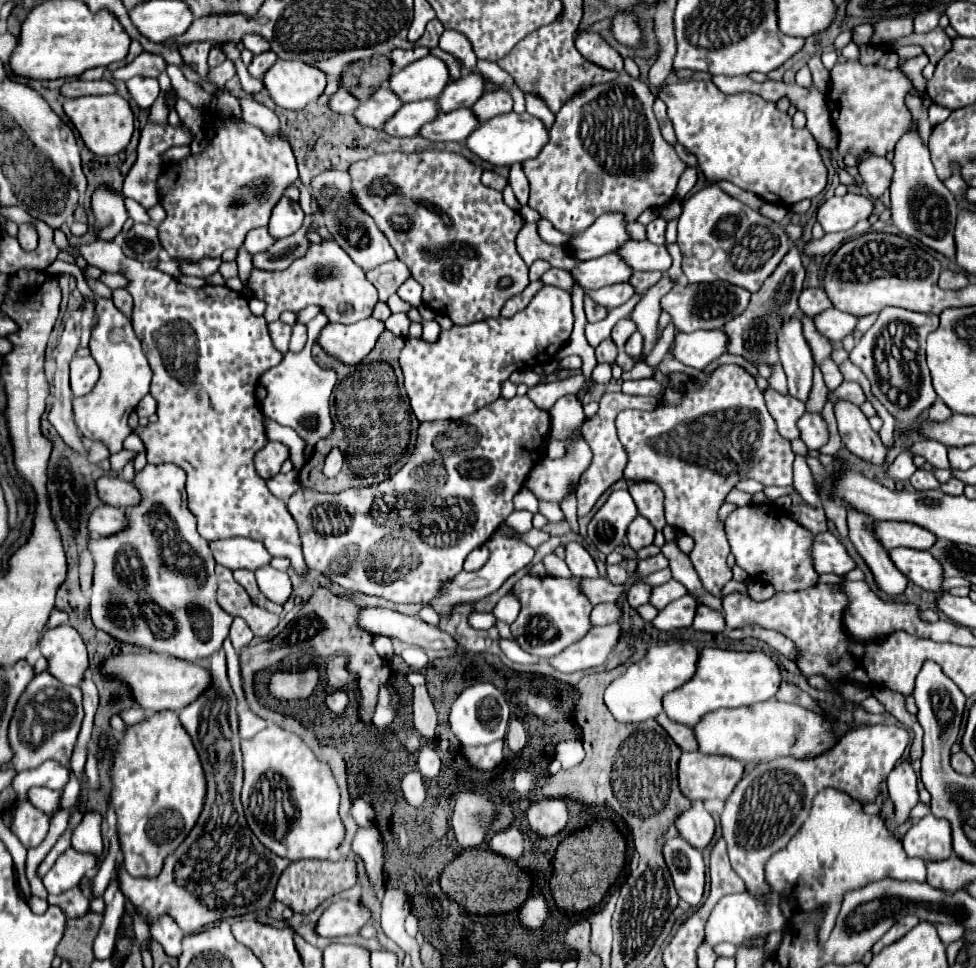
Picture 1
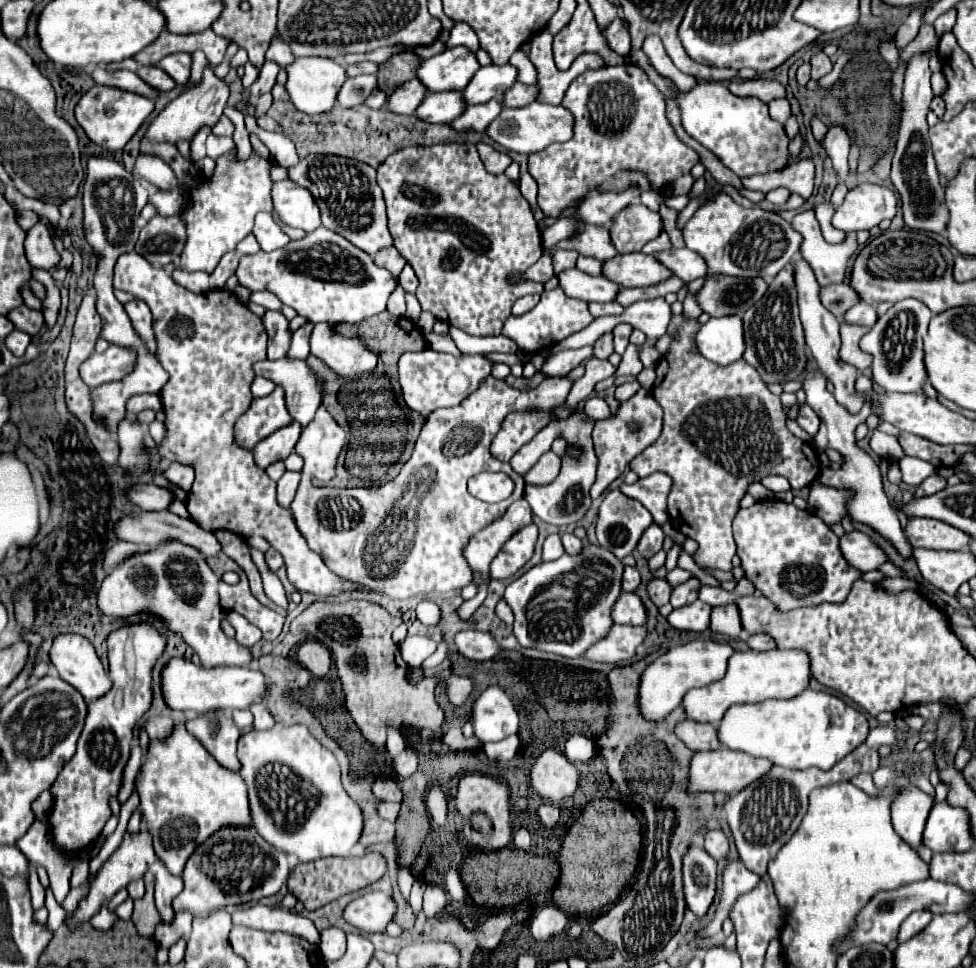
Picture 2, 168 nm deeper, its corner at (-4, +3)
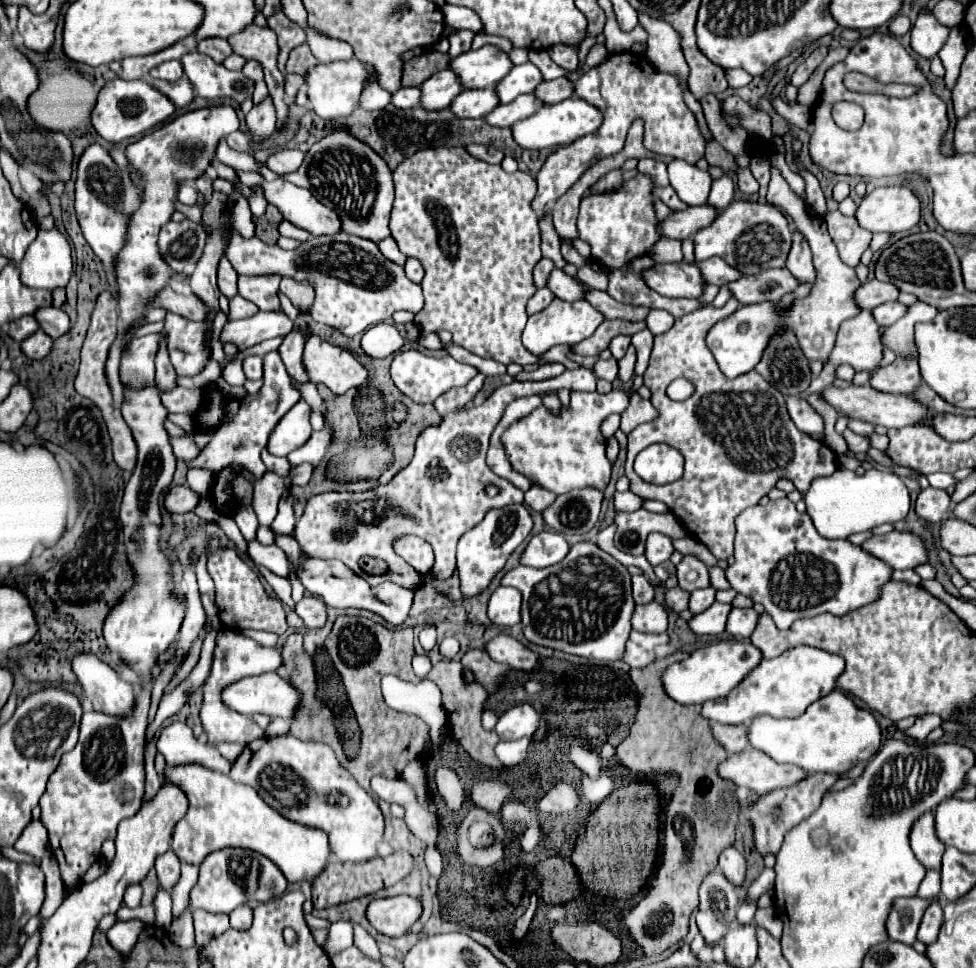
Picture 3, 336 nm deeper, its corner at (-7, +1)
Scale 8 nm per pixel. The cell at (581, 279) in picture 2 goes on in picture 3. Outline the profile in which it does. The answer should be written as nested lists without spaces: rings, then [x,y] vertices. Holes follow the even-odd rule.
[[[553,268],[553,272],[549,274],[549,280],[547,280],[547,288],[561,300],[565,302],[575,302],[575,300],[583,300],[585,294],[587,294],[587,284],[581,282],[579,278],[575,276],[569,276],[567,272],[559,270],[559,268]]]

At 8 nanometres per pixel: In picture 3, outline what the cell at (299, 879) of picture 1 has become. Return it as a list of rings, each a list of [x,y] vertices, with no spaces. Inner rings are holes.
[[[397,850],[397,852],[389,854],[387,858],[373,858],[369,862],[359,862],[359,864],[329,862],[327,868],[319,876],[315,876],[315,880],[311,880],[313,906],[317,910],[321,910],[321,908],[329,908],[329,906],[335,906],[341,902],[361,898],[365,894],[373,894],[373,892],[393,886],[395,882],[405,878],[411,868],[413,868],[413,858],[405,850]]]

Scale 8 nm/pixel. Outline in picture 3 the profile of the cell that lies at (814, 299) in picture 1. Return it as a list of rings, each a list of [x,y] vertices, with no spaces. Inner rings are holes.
[[[869,276],[869,280],[855,290],[855,304],[859,304],[861,310],[871,310],[883,302],[893,302],[897,296],[899,290],[893,284],[879,282]]]

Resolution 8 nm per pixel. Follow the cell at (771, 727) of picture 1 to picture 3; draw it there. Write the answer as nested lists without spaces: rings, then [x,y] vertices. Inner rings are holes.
[[[833,690],[827,696],[819,698],[815,704],[811,704],[811,708],[807,708],[807,712],[803,712],[797,718],[757,716],[757,720],[751,722],[747,726],[747,730],[749,730],[747,740],[753,748],[767,752],[767,756],[771,756],[775,762],[795,764],[795,766],[803,768],[807,774],[813,774],[813,772],[829,772],[829,774],[849,772],[857,762],[869,760],[879,750],[879,744],[881,744],[881,728],[879,728],[877,720],[873,718],[873,714],[867,710],[859,710],[853,704],[853,700],[839,690]]]

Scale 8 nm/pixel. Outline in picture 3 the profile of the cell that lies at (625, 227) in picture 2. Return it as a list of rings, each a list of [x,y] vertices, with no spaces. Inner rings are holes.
[[[695,206],[695,208],[683,210],[683,212],[673,212],[663,222],[659,222],[659,236],[677,238],[677,240],[691,238],[697,230],[711,224],[711,220],[717,216],[717,212],[719,210],[715,210],[711,206]]]

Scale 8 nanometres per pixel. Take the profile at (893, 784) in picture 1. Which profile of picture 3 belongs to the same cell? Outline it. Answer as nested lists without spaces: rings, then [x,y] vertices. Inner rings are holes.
[[[931,812],[919,816],[915,826],[911,828],[909,840],[911,840],[913,854],[919,858],[919,862],[925,868],[935,868],[935,870],[941,868],[941,856],[945,852],[945,846],[937,840],[935,820]]]

